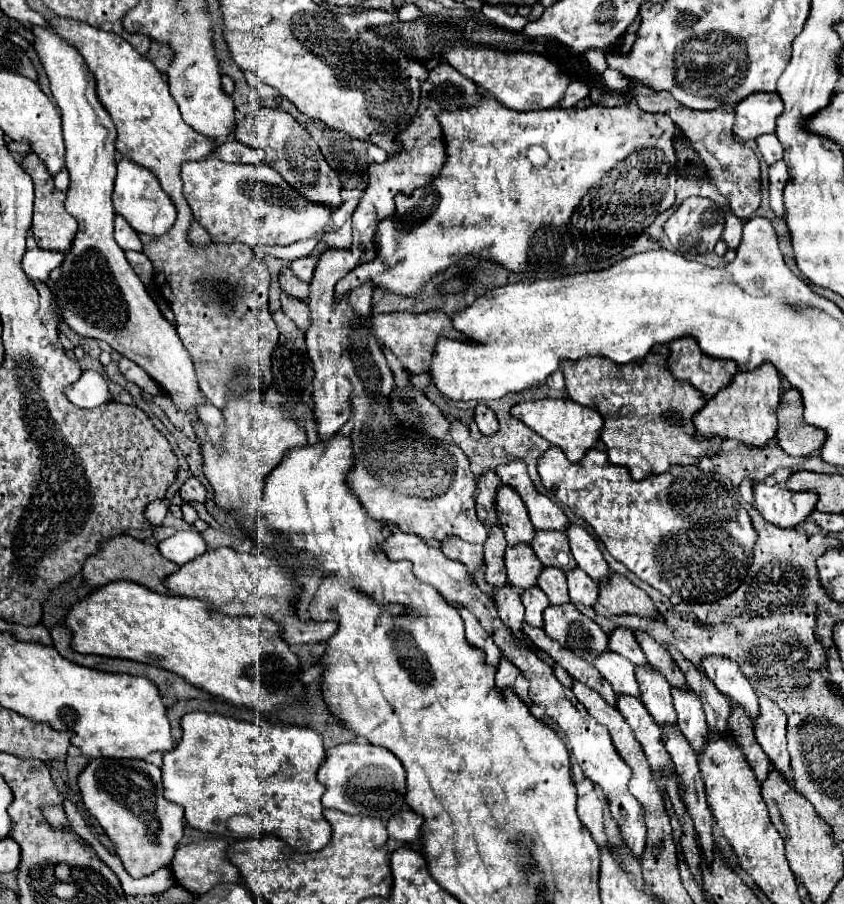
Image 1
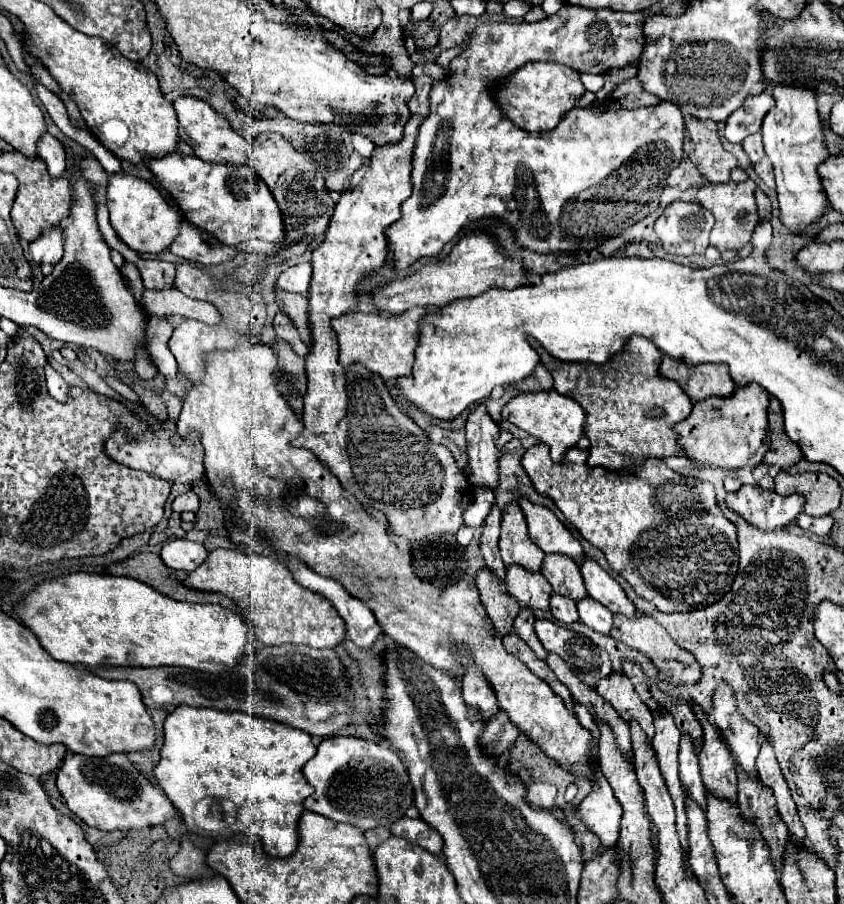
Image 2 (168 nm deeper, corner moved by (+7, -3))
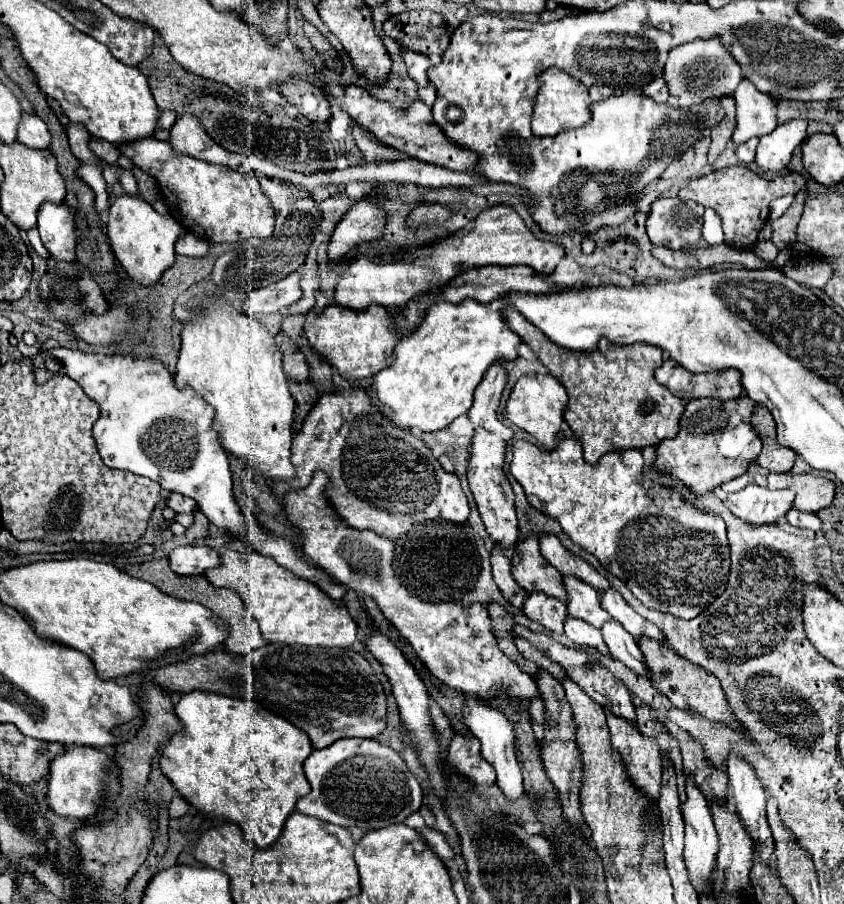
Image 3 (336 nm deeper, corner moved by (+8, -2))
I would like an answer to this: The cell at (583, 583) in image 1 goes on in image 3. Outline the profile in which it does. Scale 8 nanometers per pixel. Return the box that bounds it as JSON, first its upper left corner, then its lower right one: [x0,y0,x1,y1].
[601,622,651,680]

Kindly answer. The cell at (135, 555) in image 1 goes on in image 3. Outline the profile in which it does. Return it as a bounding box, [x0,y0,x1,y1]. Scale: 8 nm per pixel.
[131,558,267,654]

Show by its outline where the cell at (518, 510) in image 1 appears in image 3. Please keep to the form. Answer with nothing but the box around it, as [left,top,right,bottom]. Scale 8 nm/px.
[511,536,567,602]

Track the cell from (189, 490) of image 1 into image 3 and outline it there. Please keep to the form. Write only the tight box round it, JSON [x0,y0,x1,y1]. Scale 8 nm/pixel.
[167,492,197,512]

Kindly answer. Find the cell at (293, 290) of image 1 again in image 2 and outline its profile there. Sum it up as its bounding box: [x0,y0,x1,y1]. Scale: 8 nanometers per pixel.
[276,291,310,345]

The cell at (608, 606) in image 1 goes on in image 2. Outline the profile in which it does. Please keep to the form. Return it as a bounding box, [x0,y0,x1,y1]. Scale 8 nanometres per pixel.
[610,613,700,687]

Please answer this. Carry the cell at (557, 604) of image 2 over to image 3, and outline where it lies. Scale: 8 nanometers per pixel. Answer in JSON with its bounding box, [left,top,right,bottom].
[565,618,611,656]

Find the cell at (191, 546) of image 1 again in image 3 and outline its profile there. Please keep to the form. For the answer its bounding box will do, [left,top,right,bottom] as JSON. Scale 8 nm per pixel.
[169,546,219,576]

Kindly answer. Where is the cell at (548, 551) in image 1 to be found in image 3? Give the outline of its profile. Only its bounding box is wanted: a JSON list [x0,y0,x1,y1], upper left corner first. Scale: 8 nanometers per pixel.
[563,576,611,628]

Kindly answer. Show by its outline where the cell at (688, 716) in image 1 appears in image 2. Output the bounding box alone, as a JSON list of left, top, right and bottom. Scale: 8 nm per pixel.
[680,733,704,809]

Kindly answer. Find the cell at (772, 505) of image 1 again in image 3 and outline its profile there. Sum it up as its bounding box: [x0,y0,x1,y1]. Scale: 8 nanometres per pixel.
[725,484,795,526]

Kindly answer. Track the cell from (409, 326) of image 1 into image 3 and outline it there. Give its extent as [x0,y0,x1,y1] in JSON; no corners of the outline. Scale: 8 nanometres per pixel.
[303,304,399,382]

